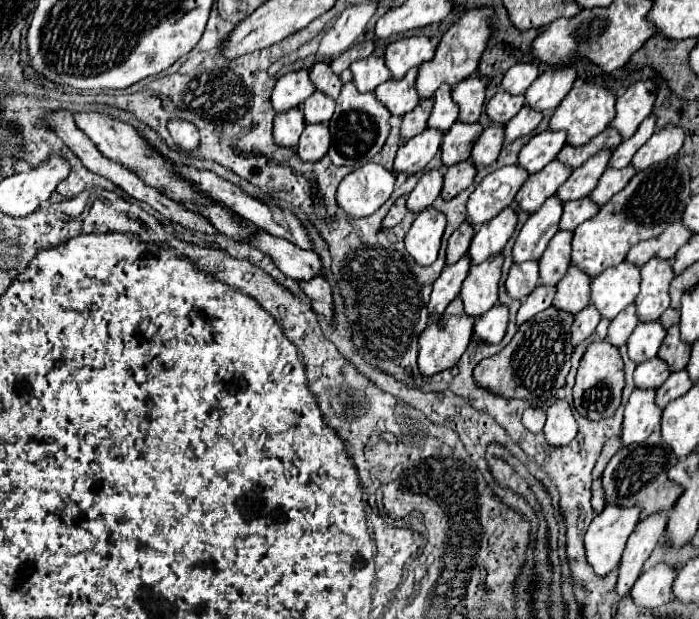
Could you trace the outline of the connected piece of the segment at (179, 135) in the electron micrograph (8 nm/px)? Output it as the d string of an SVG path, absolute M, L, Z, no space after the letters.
M175 120L167 128L169 128L169 134L171 134L175 146L181 148L183 152L193 154L199 148L199 132L195 130L195 126L191 126L191 122Z

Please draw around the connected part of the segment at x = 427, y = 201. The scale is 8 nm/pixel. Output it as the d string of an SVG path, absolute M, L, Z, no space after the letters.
M441 170L423 172L417 186L407 196L407 210L413 214L419 214L419 212L431 208L431 204L437 200L437 196L441 192L441 184L443 184Z

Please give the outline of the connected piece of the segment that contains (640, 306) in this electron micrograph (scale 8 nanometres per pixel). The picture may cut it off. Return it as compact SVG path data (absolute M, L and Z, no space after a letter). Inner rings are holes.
M651 258L641 268L641 292L635 300L639 322L653 322L669 306L669 284L673 280L671 260Z

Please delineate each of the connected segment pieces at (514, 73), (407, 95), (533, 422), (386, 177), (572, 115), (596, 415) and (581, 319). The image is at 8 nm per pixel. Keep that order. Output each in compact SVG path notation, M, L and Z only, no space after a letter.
M531 62L527 64L515 64L507 70L507 74L501 80L501 90L507 94L523 94L533 80L539 76L539 68Z
M411 68L403 80L387 80L383 86L375 88L375 96L393 116L405 116L419 104L419 96L415 92L415 76L417 68Z
M527 408L523 412L523 426L529 432L541 432L545 424L545 412L541 412L539 408Z
M363 164L347 174L335 194L339 208L351 218L371 216L393 192L395 174L379 164Z
M581 84L575 86L557 106L555 114L549 120L549 130L567 132L567 144L577 148L587 144L597 134L601 134L609 126L613 116L615 116L615 96L597 84Z
M591 342L591 346L585 350L579 370L577 370L577 380L573 386L573 404L577 412L589 420L603 420L615 414L615 410L621 404L621 390L625 386L623 380L623 360L619 356L619 350L615 346L609 346L609 342Z
M593 306L583 308L575 316L575 322L571 326L571 344L573 344L573 348L577 348L583 340L587 340L595 332L599 320L601 320L601 314Z

